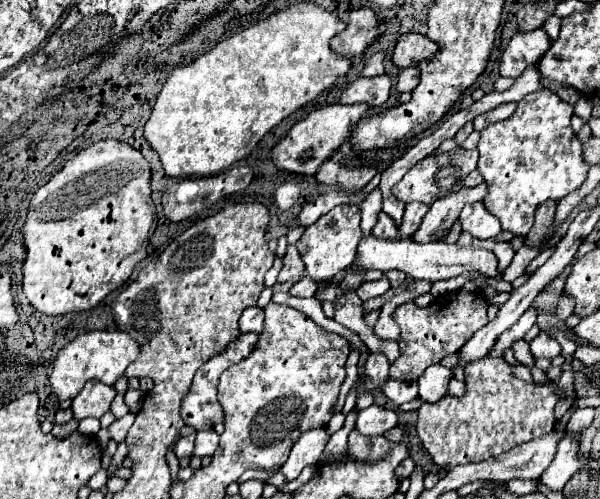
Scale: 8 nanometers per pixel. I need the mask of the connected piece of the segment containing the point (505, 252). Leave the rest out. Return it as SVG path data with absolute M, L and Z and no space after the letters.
M500 242L500 244L496 244L496 256L498 256L498 262L500 262L500 270L504 270L512 262L514 250L508 242Z

